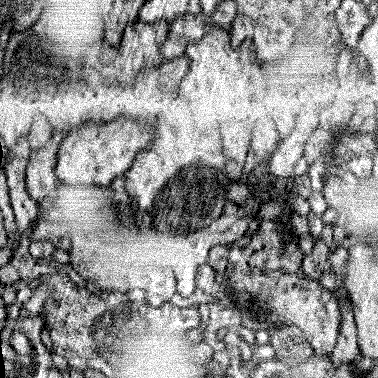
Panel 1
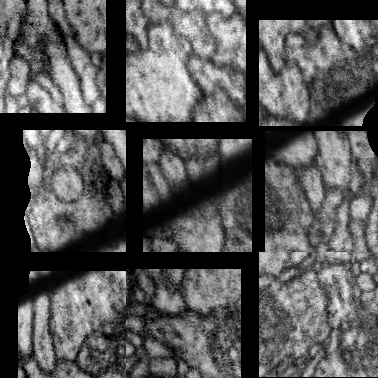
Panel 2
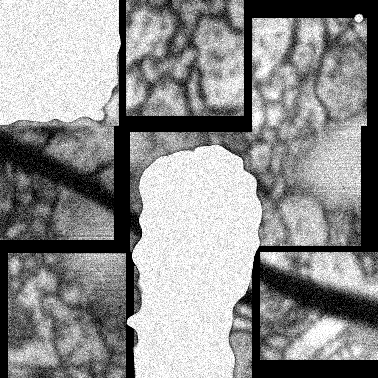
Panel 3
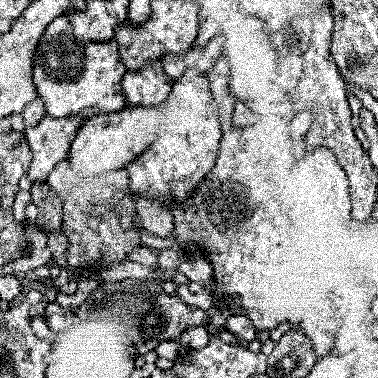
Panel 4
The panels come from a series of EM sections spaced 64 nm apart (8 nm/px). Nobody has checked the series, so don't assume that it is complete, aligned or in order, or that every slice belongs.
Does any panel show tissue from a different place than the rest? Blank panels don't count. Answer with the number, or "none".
none

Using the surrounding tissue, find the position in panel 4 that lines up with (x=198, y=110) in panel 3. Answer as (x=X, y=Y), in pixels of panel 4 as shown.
(x=220, y=106)

